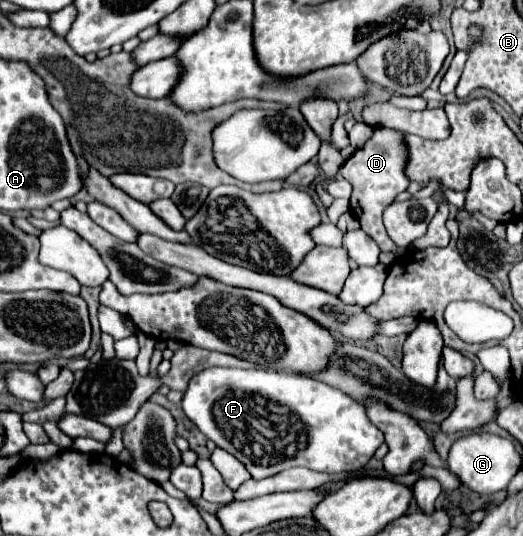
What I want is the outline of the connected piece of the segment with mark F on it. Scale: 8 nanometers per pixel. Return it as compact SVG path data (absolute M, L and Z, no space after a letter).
M203 369L191 377L181 399L181 409L217 447L235 455L253 479L265 479L291 467L307 467L329 475L357 471L367 465L377 447L383 443L383 433L369 421L361 403L323 381L305 375L267 369Z

